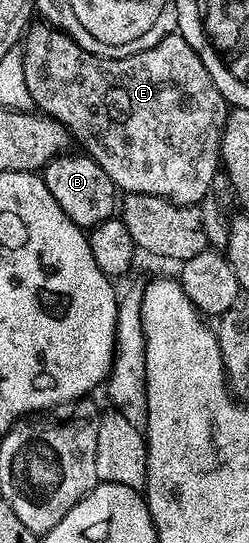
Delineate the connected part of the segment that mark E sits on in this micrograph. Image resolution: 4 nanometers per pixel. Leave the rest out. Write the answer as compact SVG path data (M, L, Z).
M33 24L23 35L23 64L27 76L27 90L31 92L33 106L42 115L54 118L57 122L62 122L70 135L76 141L78 138L85 145L82 146L84 153L96 160L99 168L103 168L103 172L107 172L107 176L111 176L111 180L118 191L125 194L150 194L151 196L165 198L168 202L178 202L181 206L192 207L204 203L210 197L208 194L211 194L213 190L213 180L219 174L221 130L225 126L230 107L227 105L224 96L219 92L219 88L215 88L203 60L197 55L195 48L191 48L191 44L187 44L187 40L180 32L169 34L163 40L159 40L159 44L155 44L146 50L126 53L124 58L100 58L83 48L79 48L79 44L75 44L75 40L67 37L62 30L54 30L48 24Z

